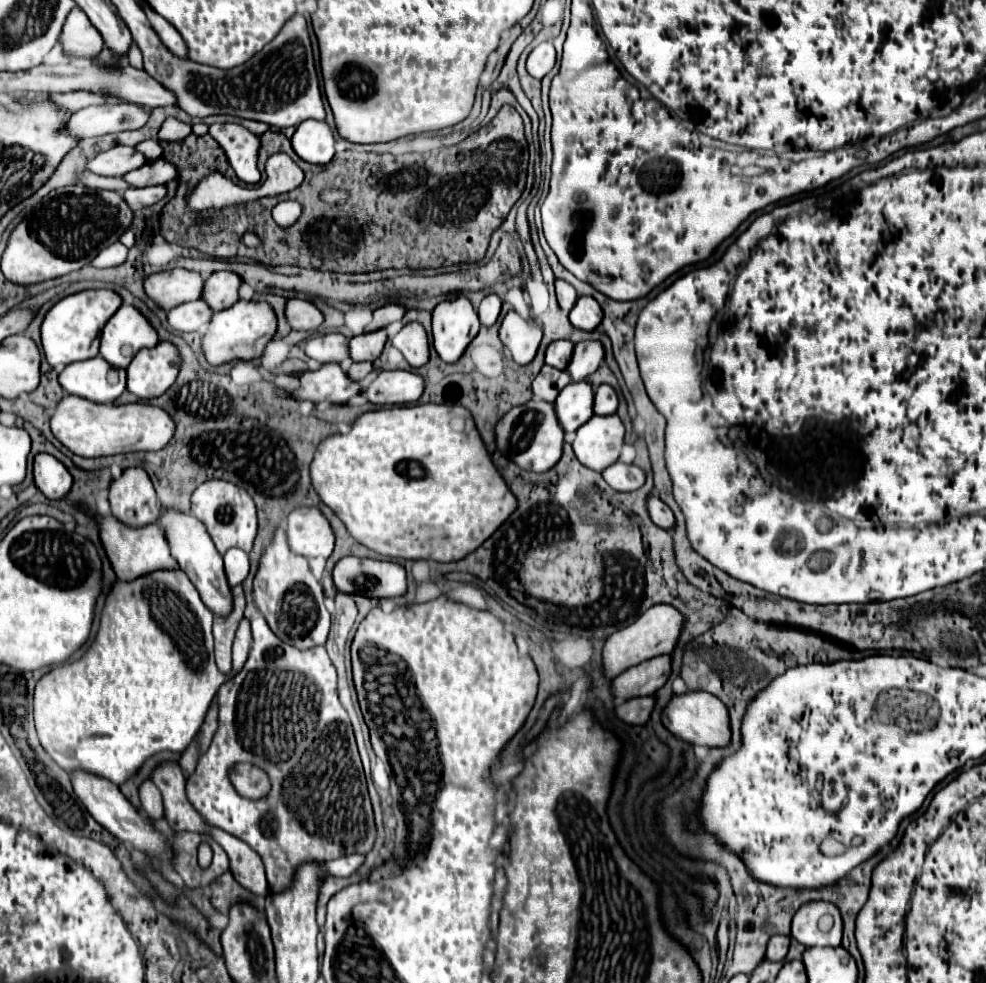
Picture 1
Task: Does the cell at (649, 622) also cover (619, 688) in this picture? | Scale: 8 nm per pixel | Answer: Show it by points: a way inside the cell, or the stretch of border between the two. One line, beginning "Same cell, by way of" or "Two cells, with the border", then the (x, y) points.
Two cells, with the border (612, 681), (625, 670), (637, 666), (641, 662), (646, 662), (657, 656), (670, 655)

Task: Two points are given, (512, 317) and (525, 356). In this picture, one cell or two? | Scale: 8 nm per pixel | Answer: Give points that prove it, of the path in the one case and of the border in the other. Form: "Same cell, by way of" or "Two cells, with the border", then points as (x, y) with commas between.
Same cell, by way of (519, 337)

